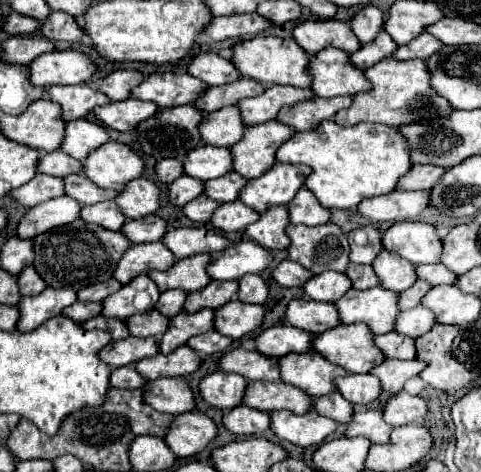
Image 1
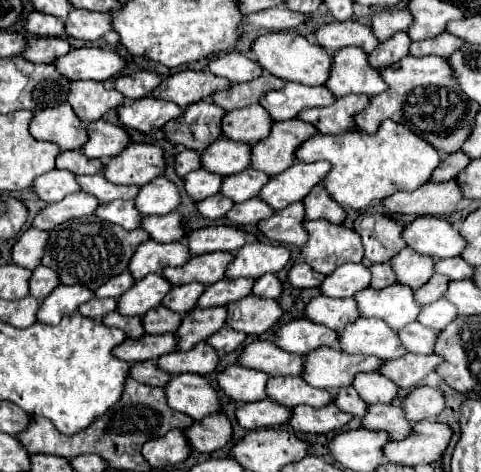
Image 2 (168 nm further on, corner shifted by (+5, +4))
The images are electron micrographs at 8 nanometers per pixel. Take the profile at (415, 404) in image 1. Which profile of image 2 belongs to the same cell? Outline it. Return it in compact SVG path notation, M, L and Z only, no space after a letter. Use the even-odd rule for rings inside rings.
M428 385L416 387L404 399L404 413L410 423L436 419L444 407L446 407L446 397L444 397L444 391L438 387L428 387Z

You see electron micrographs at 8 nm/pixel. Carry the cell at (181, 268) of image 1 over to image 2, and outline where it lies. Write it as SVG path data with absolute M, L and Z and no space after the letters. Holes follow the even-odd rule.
M212 253L212 255L192 257L182 267L164 269L164 277L174 285L186 285L192 281L198 281L202 285L212 285L224 279L224 271L232 259L234 259L232 253Z

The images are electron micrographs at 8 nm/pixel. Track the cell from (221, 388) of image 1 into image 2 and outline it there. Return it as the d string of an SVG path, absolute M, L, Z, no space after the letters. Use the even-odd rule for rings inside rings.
M232 365L218 375L218 383L224 389L224 393L240 403L266 399L268 379L268 373L248 369L242 365Z

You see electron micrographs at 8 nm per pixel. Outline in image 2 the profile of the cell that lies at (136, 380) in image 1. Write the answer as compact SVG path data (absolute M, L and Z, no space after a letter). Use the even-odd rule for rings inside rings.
M142 361L142 363L134 363L132 369L130 369L130 377L144 383L144 385L150 385L150 387L164 387L172 375L162 371L156 361Z

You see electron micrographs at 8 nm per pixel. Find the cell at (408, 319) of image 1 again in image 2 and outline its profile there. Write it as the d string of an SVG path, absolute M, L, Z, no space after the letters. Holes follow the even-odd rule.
M440 299L436 303L424 305L424 311L420 311L418 315L418 323L432 327L436 331L442 331L448 323L452 323L458 317L458 311L452 303L448 303L448 299Z

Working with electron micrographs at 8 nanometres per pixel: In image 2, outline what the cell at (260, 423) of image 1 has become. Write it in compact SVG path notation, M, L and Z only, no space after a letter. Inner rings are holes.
M272 399L254 401L254 403L242 403L236 409L238 423L244 429L280 427L280 425L288 423L288 415L292 415L292 409L280 407L280 403L272 403Z

